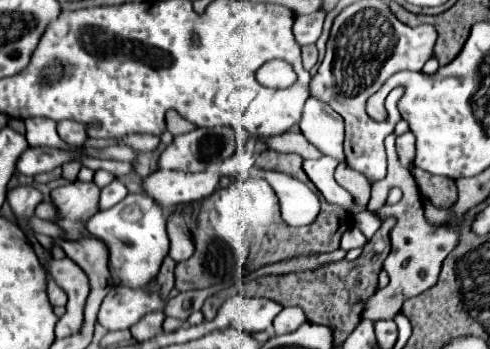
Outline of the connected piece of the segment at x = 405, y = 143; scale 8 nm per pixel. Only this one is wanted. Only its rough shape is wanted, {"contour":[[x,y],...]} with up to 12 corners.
{"contour":[[411,132],[397,136],[395,144],[399,161],[413,167],[416,151]]}

